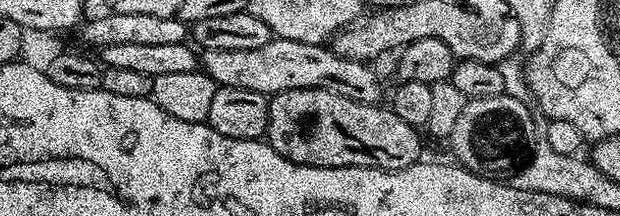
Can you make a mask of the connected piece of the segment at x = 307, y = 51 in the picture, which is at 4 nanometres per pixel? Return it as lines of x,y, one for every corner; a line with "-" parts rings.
273,36
266,47
254,47
250,51
226,51
225,49
204,49
202,53
203,72
216,80
217,86
244,88
246,91
275,95
295,89
327,89
343,91
355,101
376,103
380,98
380,81
373,66
354,57
344,57
327,44
311,45
298,43
294,39

